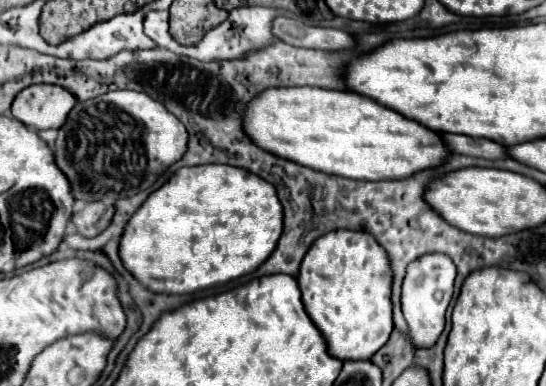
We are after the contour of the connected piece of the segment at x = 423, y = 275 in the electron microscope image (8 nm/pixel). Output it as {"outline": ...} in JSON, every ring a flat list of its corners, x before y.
{"outline":[[424,254,422,258,414,260,402,284,402,312,410,328,410,338,414,340,416,348,430,348,438,340,444,330,446,310,452,300,452,288,456,278,456,266,450,256,446,254]]}

